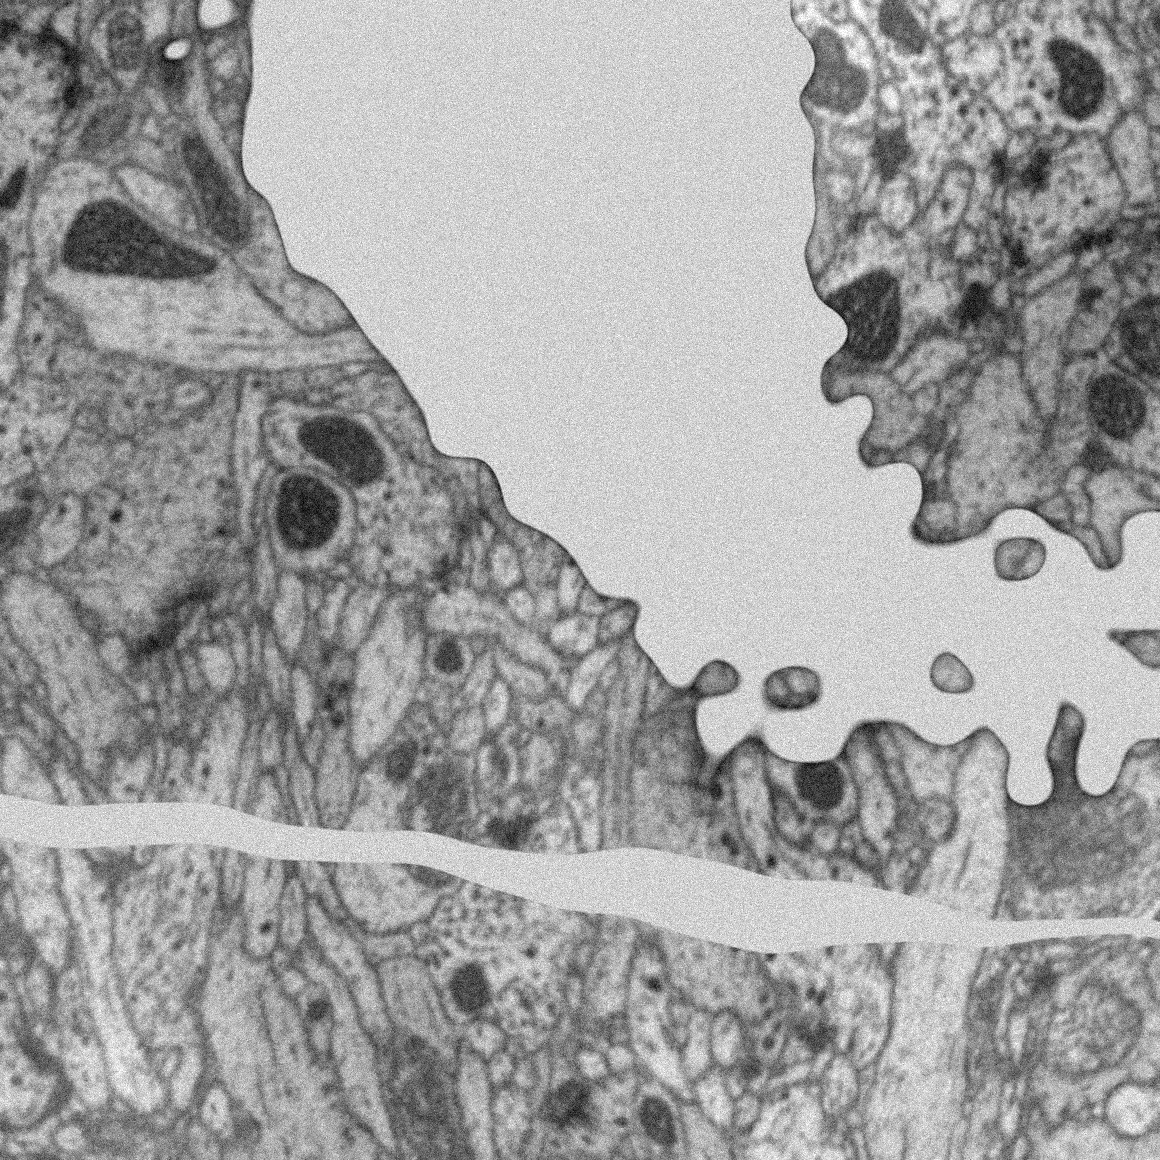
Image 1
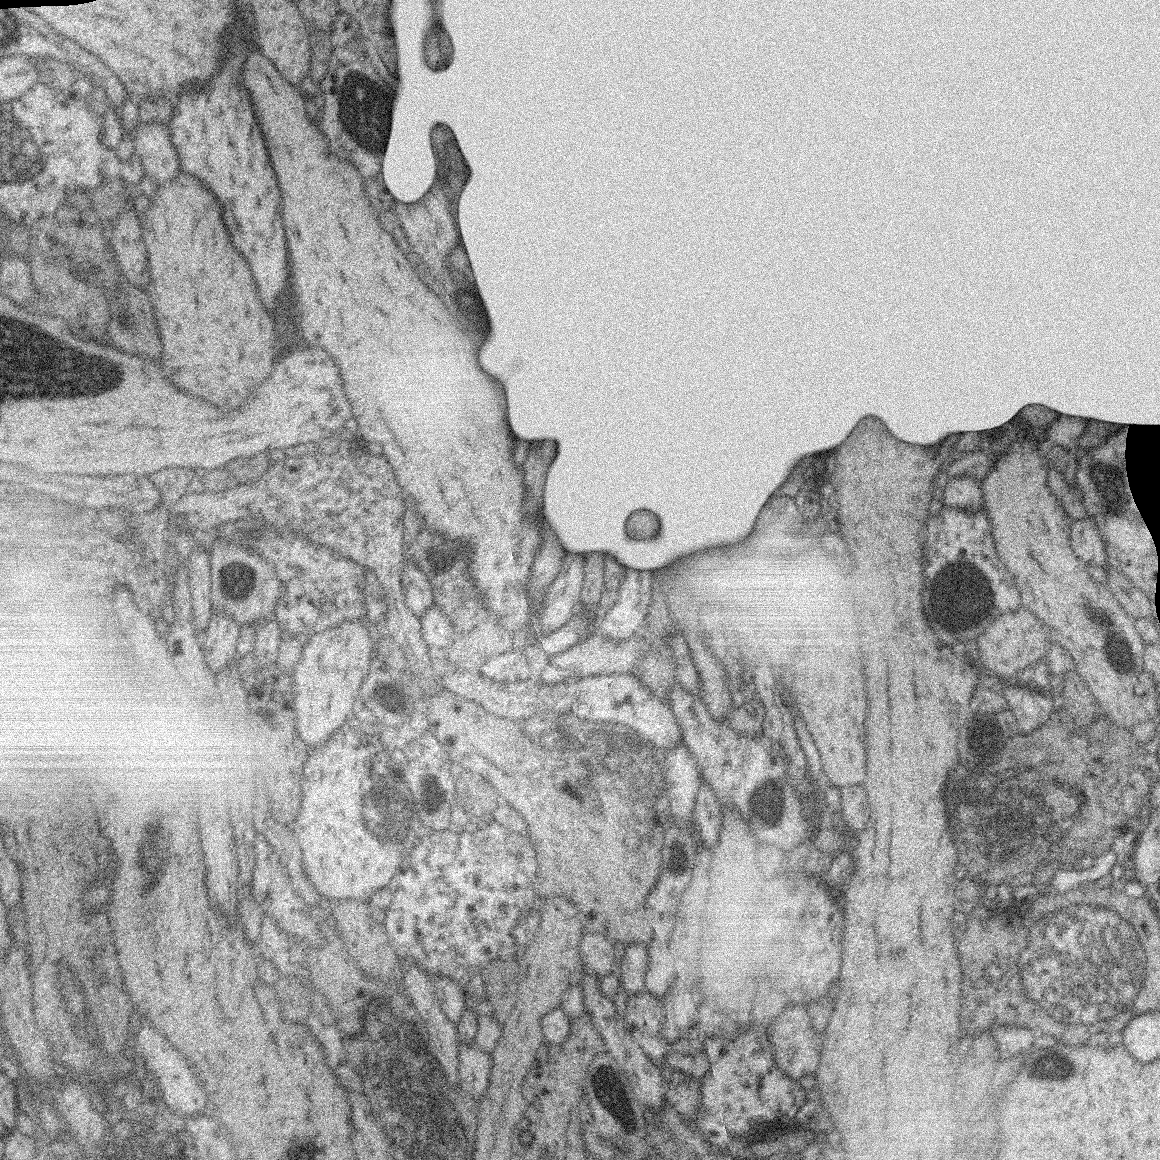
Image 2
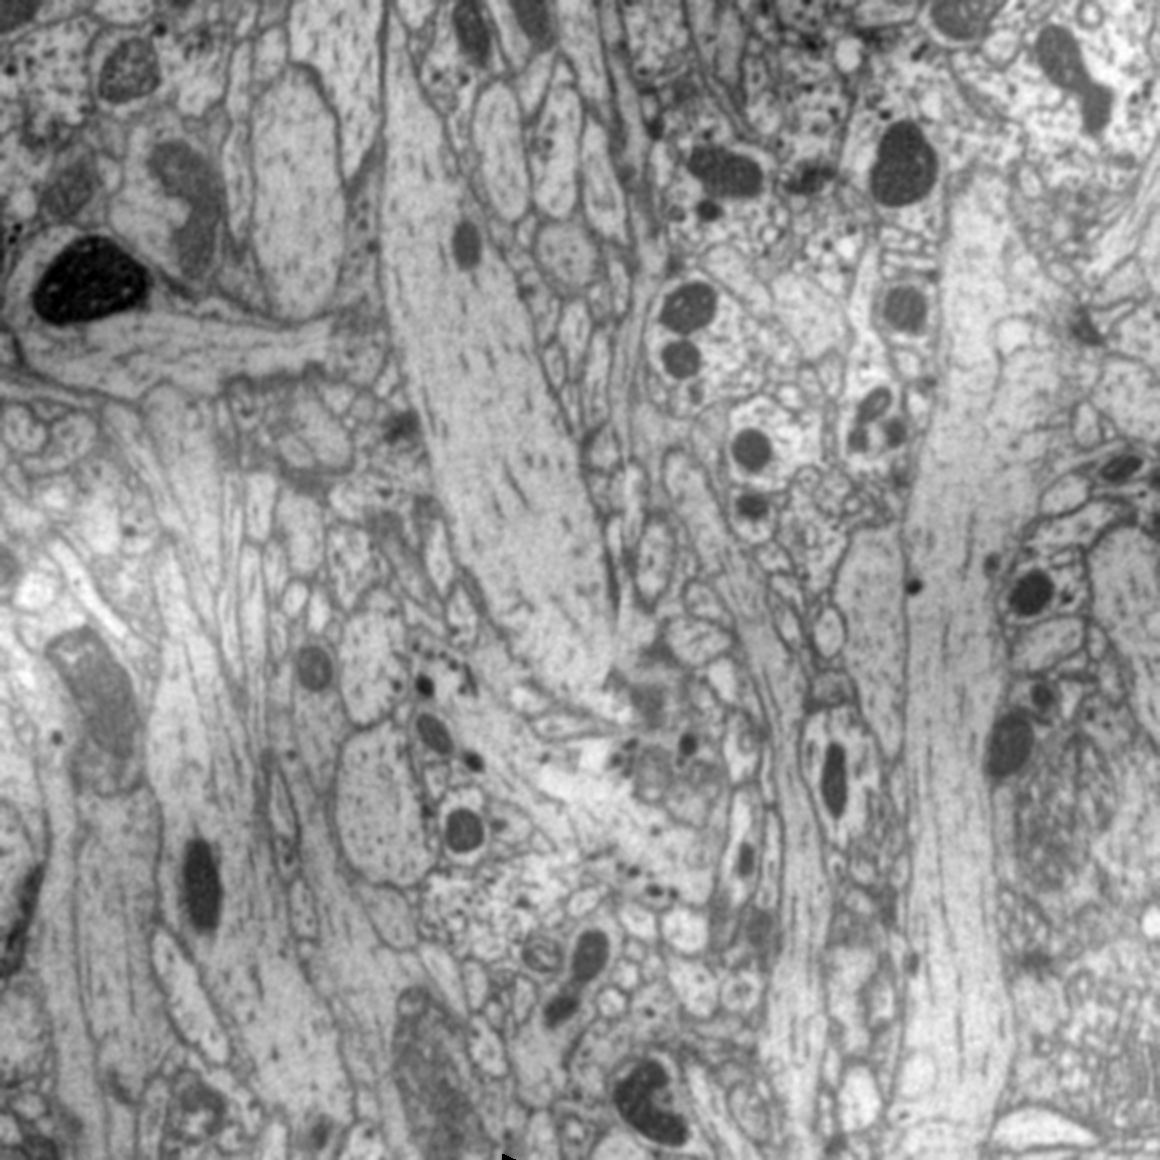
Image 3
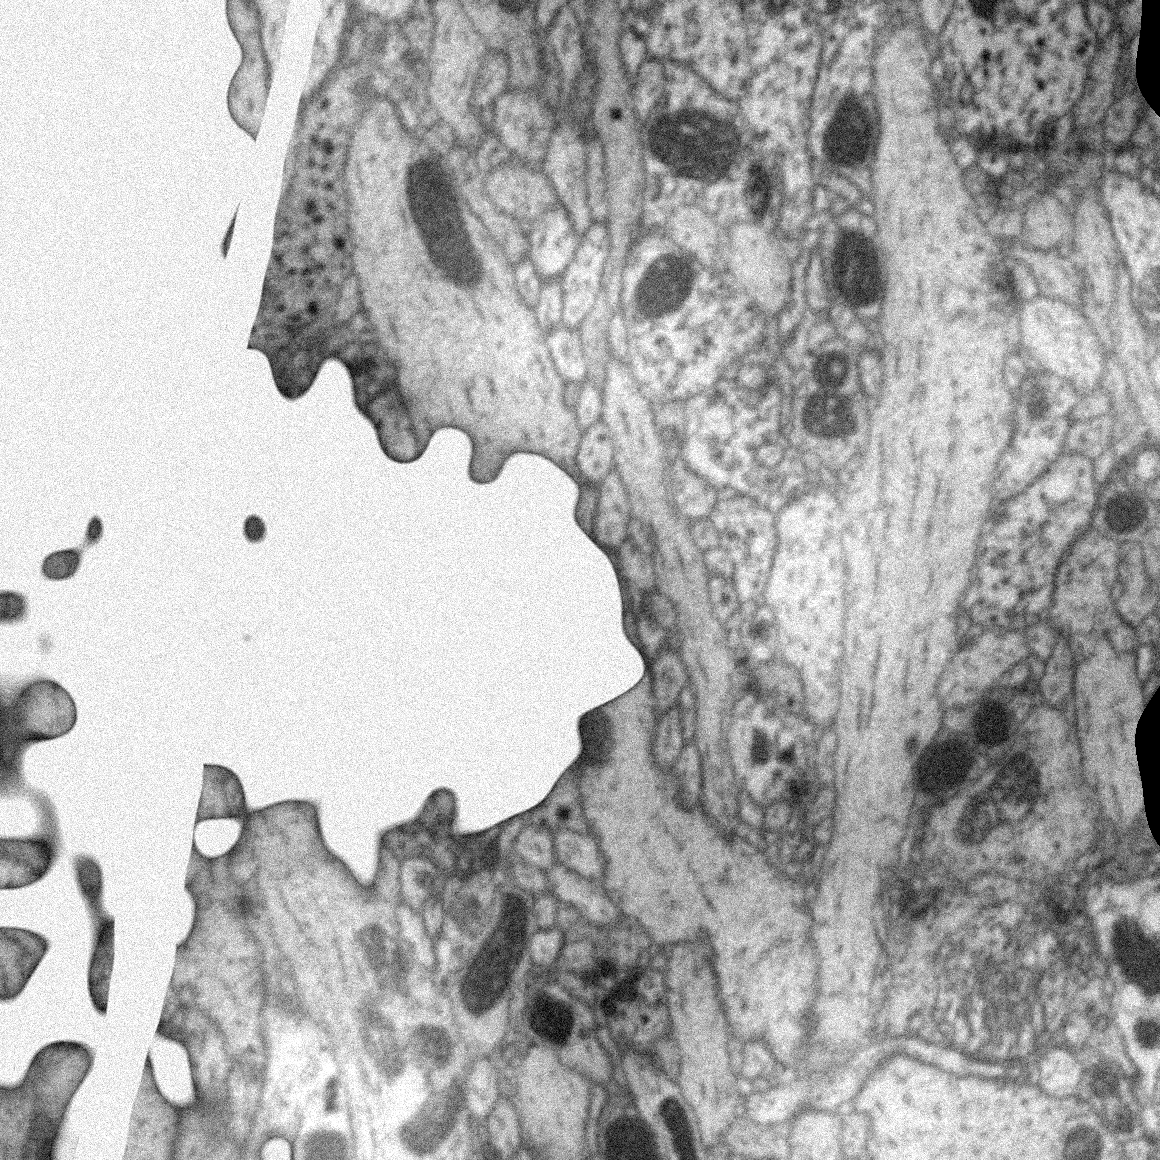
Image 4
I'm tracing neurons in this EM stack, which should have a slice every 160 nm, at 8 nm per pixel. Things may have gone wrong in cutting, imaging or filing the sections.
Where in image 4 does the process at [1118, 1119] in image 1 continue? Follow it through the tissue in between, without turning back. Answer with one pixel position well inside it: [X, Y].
[1061, 1071]

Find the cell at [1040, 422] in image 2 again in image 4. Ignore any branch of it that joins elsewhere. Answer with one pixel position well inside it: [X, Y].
[1077, 355]

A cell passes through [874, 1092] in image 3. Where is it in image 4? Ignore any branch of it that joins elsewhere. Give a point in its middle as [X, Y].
[759, 1063]

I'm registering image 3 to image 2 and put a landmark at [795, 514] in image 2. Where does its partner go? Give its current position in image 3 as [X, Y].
[865, 506]

